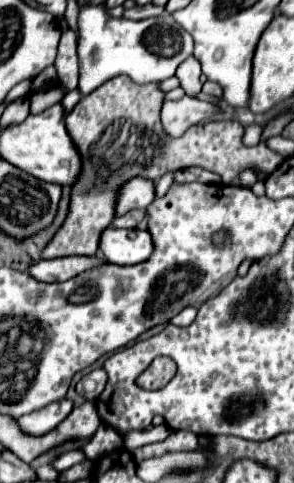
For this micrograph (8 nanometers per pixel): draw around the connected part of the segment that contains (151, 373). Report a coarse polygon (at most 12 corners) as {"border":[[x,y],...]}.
{"border":[[155,358],[137,378],[147,390],[163,388],[175,376],[175,362]]}

